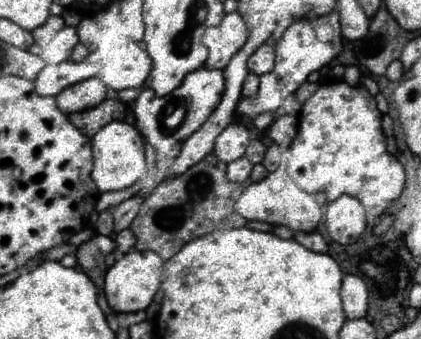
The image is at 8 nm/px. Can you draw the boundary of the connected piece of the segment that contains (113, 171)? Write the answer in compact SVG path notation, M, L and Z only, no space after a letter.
M112 121L104 125L94 137L92 137L92 153L94 153L94 169L92 179L100 193L108 191L120 191L126 187L132 187L144 173L146 173L146 161L144 161L144 139L136 131L136 127L124 123L124 121Z

